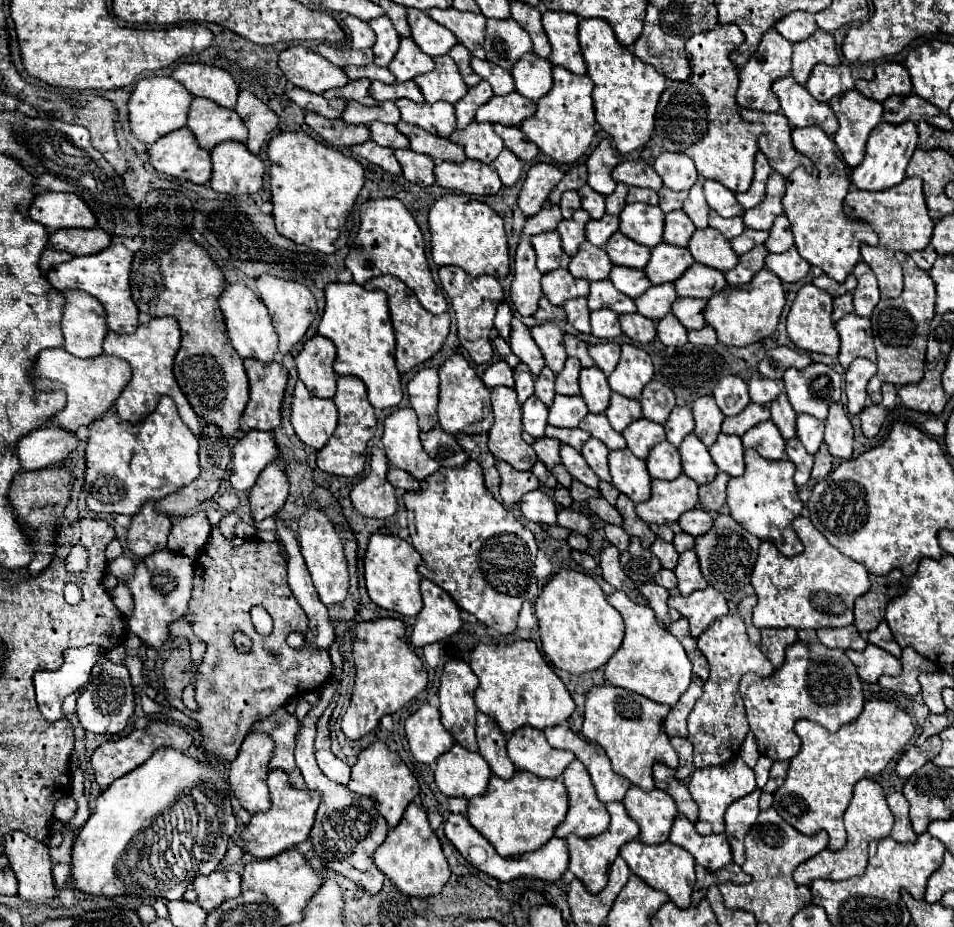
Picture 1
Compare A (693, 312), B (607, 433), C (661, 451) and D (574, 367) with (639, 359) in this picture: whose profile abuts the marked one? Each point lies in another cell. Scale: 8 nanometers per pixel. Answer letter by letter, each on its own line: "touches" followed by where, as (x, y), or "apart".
A: apart
B: apart
C: apart
D: apart

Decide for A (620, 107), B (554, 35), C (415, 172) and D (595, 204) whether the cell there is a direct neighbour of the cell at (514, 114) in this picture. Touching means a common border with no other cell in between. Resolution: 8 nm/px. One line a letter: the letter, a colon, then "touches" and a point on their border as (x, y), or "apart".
A: apart
B: apart
C: apart
D: apart

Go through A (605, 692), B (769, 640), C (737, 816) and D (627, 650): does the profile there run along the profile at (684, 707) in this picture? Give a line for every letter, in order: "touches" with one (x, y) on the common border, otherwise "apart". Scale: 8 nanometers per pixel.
A: touches (663, 725)
B: apart
C: apart
D: touches (684, 692)

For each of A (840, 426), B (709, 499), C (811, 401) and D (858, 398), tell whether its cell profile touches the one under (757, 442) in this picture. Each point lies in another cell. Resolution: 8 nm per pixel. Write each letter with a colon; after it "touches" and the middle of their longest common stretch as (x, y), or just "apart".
A: apart
B: apart
C: apart
D: apart

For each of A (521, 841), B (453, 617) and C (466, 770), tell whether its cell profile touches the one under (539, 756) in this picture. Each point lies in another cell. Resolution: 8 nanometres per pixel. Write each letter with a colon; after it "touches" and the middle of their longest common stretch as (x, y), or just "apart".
A: touches (537, 775)
B: apart
C: apart

